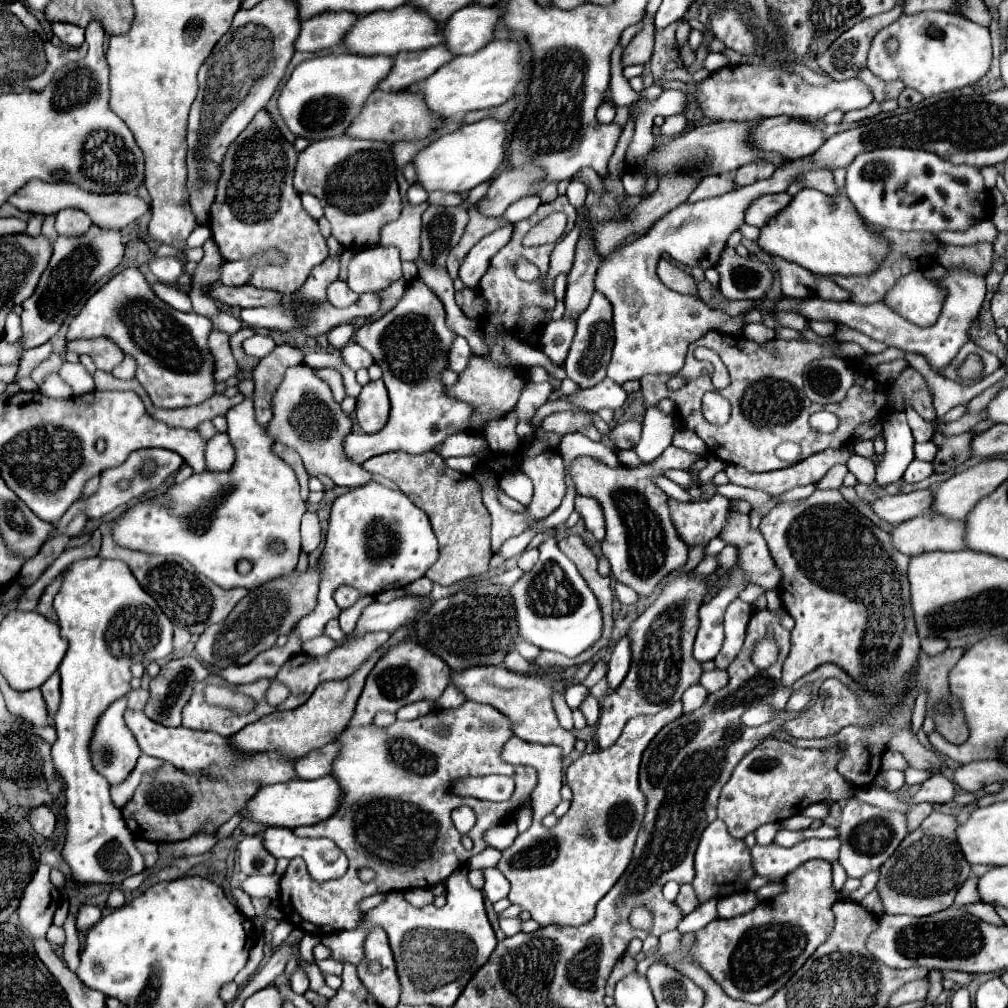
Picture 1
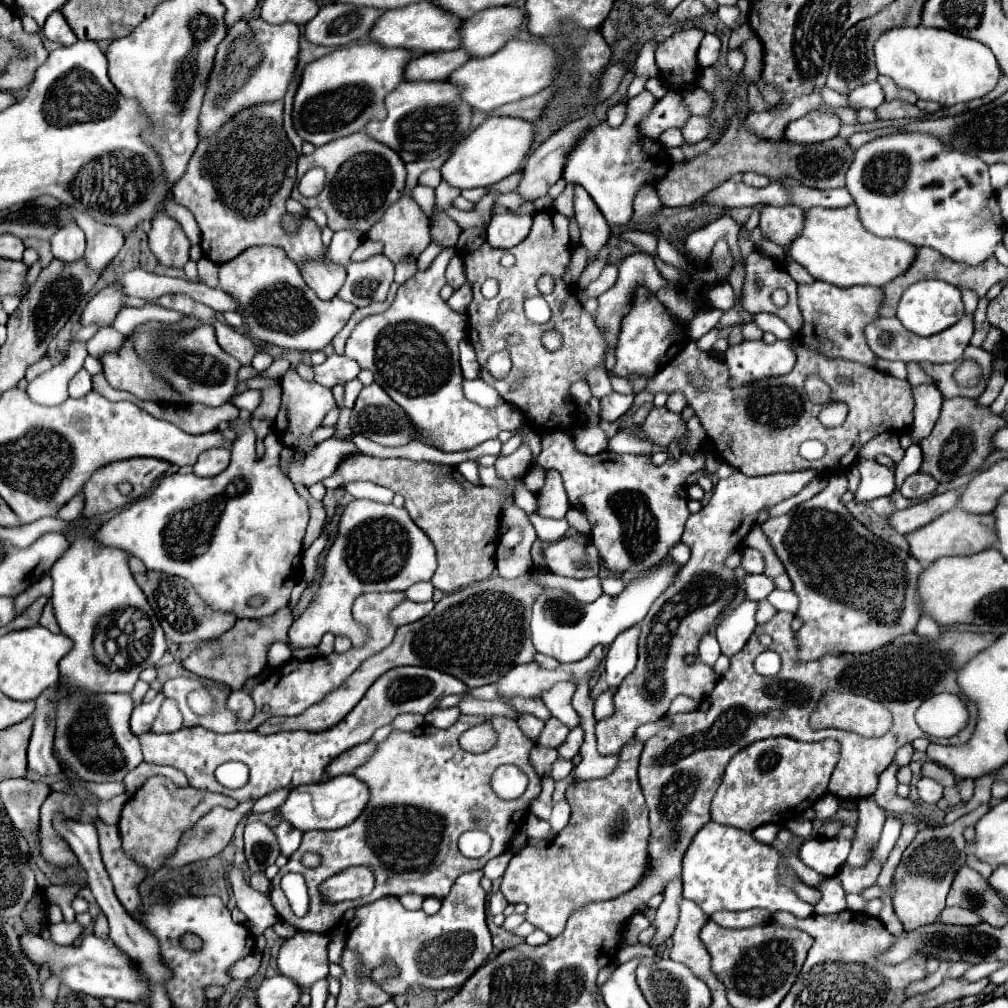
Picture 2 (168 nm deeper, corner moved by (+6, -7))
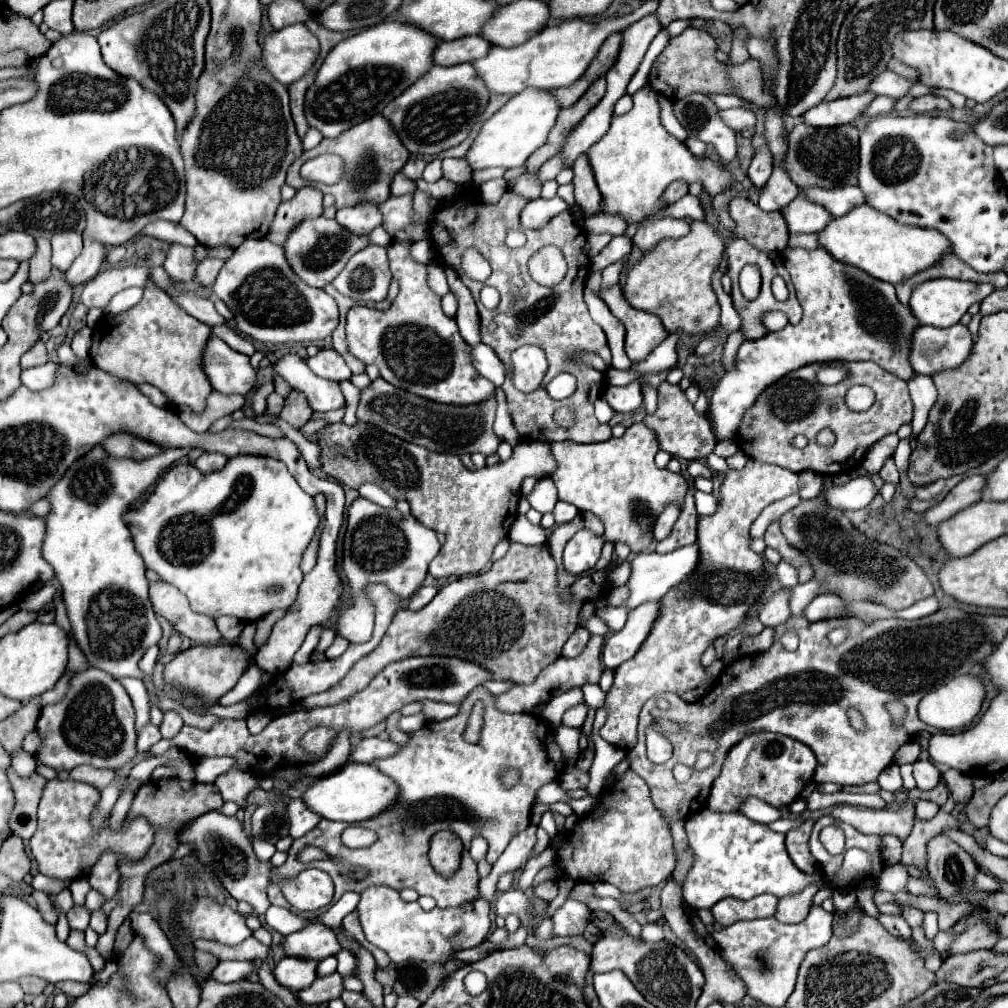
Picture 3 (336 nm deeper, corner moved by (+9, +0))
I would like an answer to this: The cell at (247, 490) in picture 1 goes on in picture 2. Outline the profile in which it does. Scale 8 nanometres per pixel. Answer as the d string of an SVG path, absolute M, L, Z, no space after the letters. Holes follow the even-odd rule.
M233 421L231 427L239 433L239 437L231 447L231 463L221 475L209 479L193 473L167 475L151 495L105 521L97 535L103 545L117 547L139 557L149 571L161 571L187 579L213 611L233 613L237 619L261 619L289 603L291 589L299 579L295 563L301 555L309 523L309 507L279 467L279 453L285 447L281 437L277 433L269 433L263 439L265 449L259 455L257 437L249 427L249 421ZM255 595L265 595L267 601L261 607L251 607L249 599Z

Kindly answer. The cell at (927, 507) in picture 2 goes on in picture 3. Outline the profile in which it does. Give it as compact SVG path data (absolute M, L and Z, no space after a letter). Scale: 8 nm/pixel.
M966 476L960 484L956 484L942 502L938 502L936 506L932 506L930 510L926 510L922 514L922 520L926 524L940 524L946 518L954 516L956 512L960 512L962 508L966 508L968 504L974 504L980 496L980 492L984 490L984 476Z

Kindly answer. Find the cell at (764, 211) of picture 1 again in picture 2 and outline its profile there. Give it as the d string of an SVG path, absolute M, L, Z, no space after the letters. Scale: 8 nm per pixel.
M763 207L759 227L763 233L787 249L803 231L805 213L799 207Z

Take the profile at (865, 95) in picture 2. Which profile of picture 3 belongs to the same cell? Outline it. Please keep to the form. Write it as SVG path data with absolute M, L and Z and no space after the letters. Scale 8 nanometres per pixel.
M884 70L882 74L878 74L872 84L868 86L868 92L872 94L884 94L884 96L890 96L890 98L902 98L908 94L910 86L914 82L910 80L904 80L902 76L890 72L890 70Z

